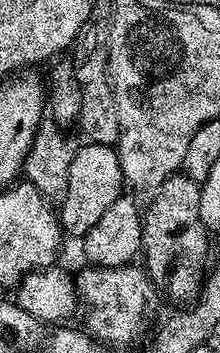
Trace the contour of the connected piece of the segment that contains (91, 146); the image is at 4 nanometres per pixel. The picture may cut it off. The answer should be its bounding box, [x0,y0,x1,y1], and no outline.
[58,142,125,237]

